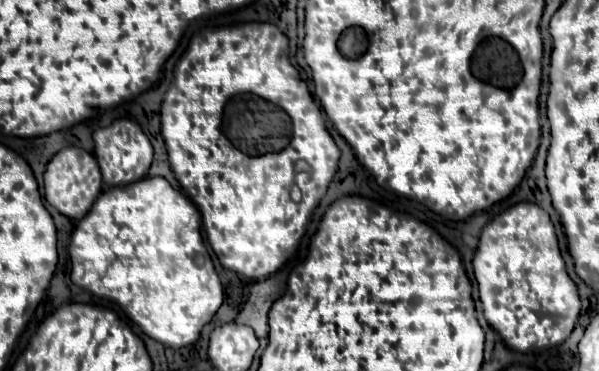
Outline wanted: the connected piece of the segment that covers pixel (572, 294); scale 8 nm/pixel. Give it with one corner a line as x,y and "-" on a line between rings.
517,203
497,215
491,223
487,223
473,257
473,269
479,285
479,297
483,303
485,319
503,337
507,347
521,353
529,349
555,347
561,345
575,329
575,323
581,313
581,299
575,283
565,271
565,261
559,251
559,241
551,217
539,205

